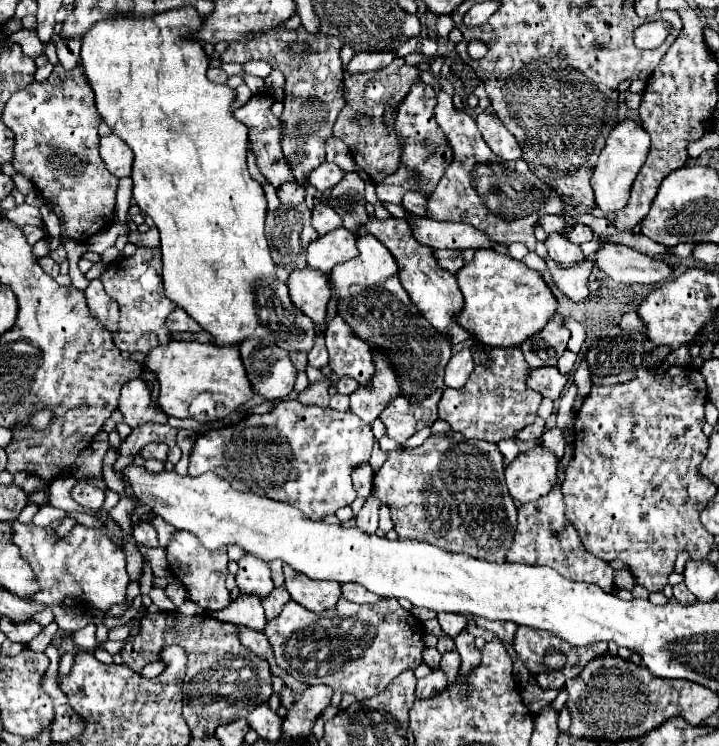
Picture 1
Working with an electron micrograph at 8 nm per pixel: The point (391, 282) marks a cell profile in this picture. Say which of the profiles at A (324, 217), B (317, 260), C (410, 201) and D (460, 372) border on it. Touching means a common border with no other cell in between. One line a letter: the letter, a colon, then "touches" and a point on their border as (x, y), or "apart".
A: apart
B: touches (349, 259)
C: apart
D: touches (444, 371)

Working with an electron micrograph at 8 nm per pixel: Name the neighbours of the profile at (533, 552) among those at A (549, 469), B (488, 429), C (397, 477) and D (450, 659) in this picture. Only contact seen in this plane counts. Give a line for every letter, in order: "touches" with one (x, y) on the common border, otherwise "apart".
A: touches (540, 496)
B: apart
C: touches (514, 535)
D: apart

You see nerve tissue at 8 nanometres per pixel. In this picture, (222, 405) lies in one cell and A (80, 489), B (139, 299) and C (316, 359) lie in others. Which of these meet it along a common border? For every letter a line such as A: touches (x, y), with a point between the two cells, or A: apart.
A: apart
B: touches (157, 346)
C: apart

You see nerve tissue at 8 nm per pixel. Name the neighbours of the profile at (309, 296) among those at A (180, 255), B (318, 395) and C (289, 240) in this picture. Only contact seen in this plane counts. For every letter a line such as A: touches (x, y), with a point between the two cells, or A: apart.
A: touches (298, 308)
B: apart
C: touches (300, 269)

